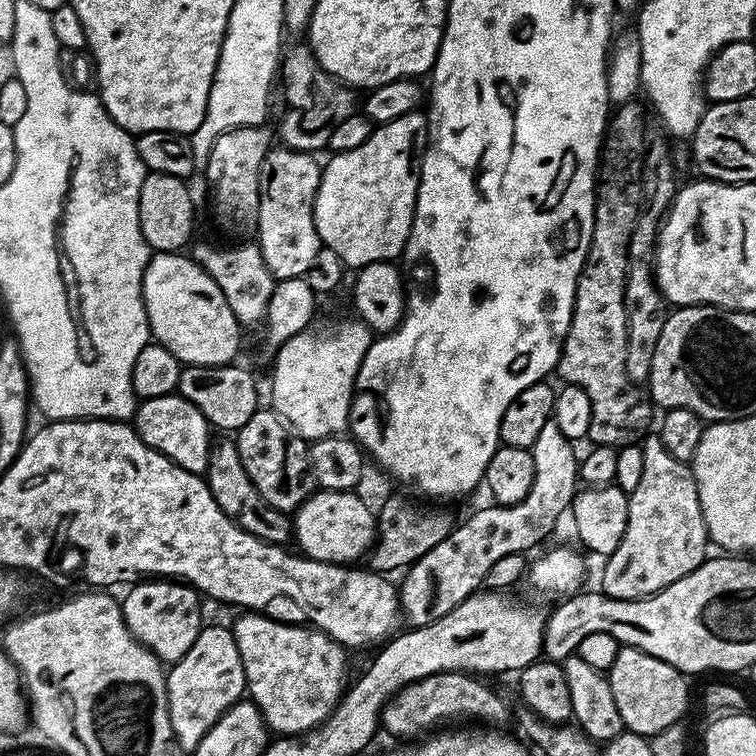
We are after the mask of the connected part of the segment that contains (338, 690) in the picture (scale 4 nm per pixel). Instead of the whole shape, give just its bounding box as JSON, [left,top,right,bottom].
[231,610,348,736]

